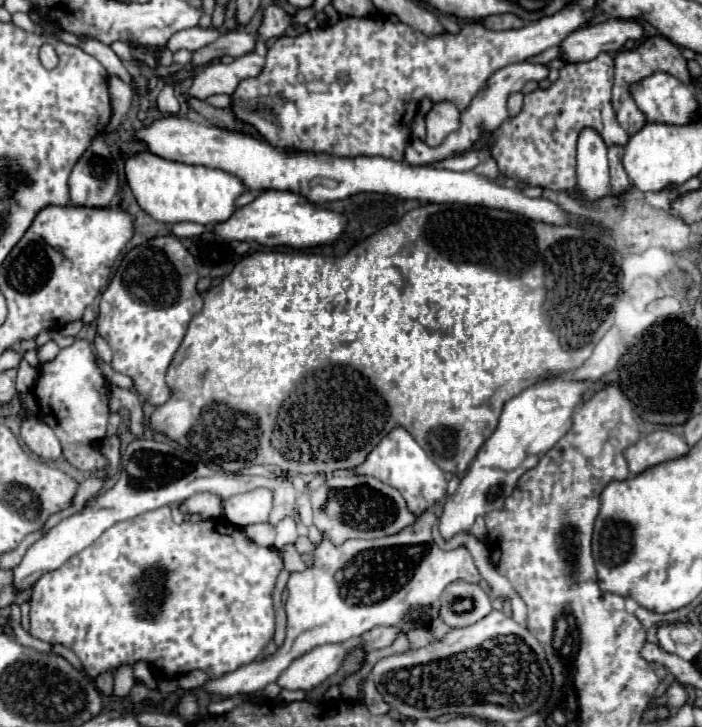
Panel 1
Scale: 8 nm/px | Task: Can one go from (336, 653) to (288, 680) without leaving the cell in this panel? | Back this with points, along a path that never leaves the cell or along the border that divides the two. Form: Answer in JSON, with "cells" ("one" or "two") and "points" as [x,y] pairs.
{"cells":"one","points":[[304,665]]}

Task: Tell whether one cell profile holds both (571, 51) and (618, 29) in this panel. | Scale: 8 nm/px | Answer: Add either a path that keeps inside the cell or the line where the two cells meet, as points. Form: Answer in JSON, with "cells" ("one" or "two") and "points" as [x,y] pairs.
{"cells":"one","points":[[570,42]]}

